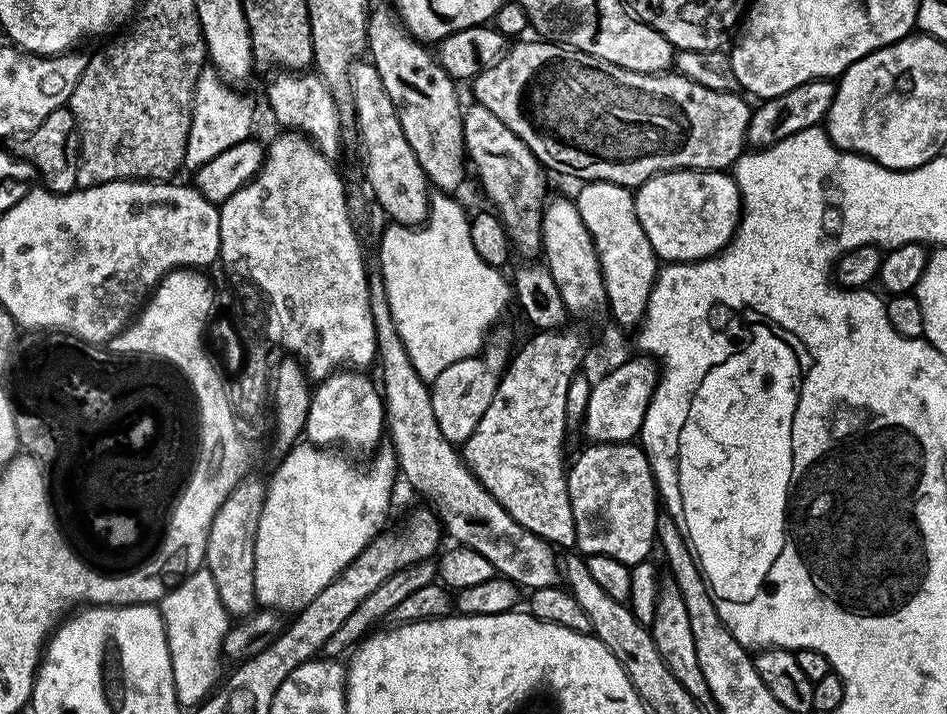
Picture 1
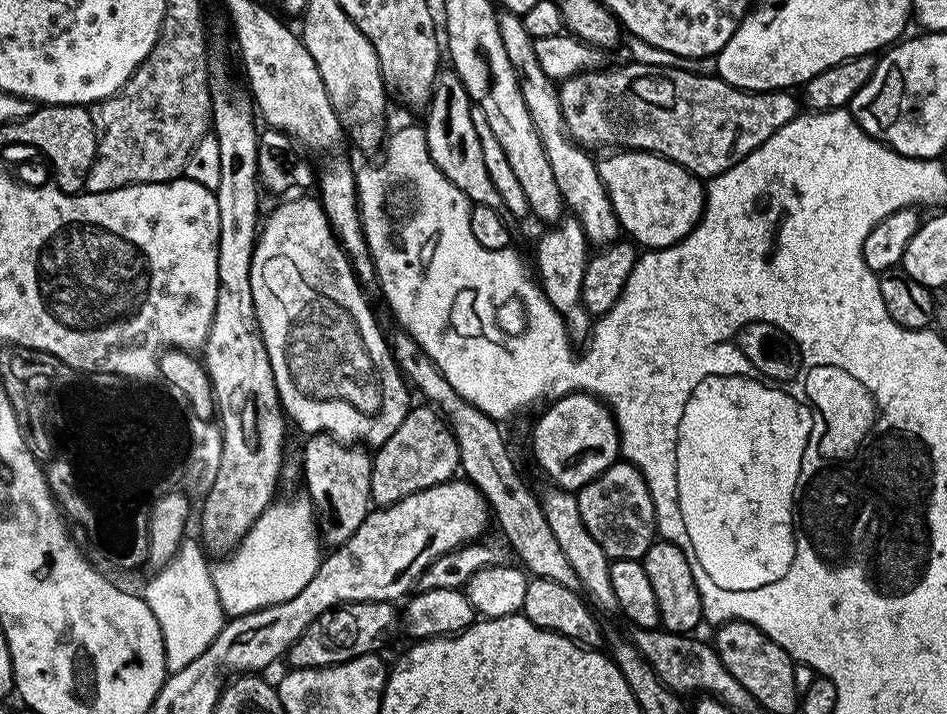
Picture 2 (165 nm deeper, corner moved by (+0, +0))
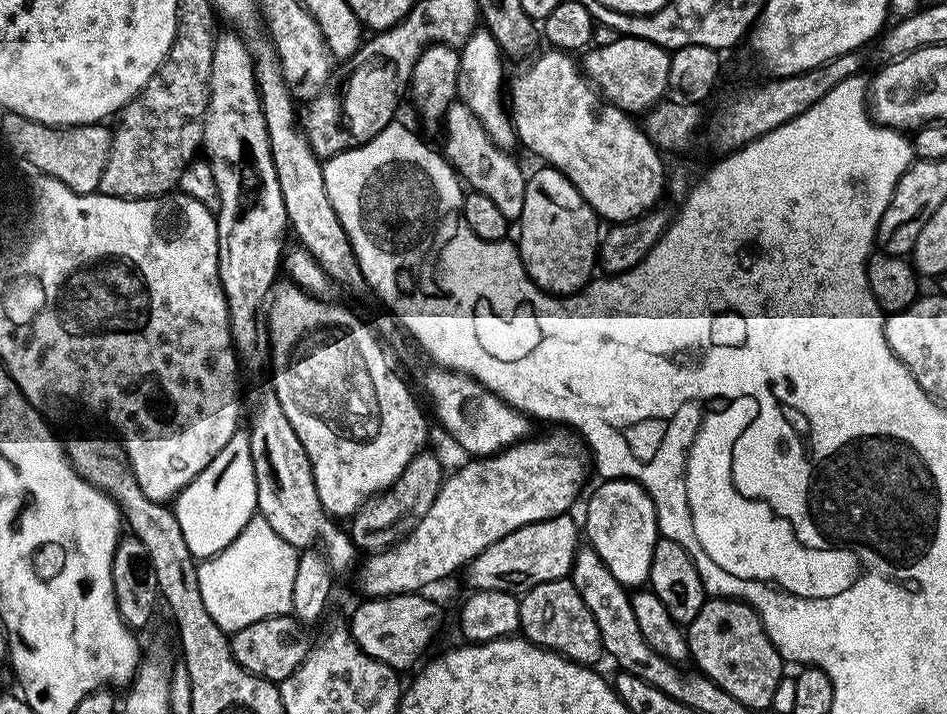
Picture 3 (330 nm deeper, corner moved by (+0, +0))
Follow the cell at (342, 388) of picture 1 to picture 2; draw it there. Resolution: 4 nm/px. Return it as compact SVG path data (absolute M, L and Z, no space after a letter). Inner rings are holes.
M312 434L304 444L304 480L308 483L307 499L311 500L315 519L318 521L318 532L323 543L328 546L345 544L362 526L368 517L370 505L374 500L372 495L372 456L360 448L351 448L351 443L341 442L337 437L327 434Z

